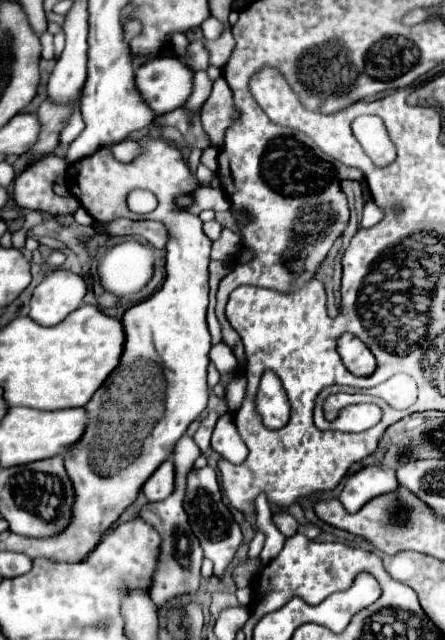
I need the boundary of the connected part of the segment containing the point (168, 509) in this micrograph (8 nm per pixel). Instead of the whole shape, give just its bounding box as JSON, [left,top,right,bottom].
[139,435,203,607]

